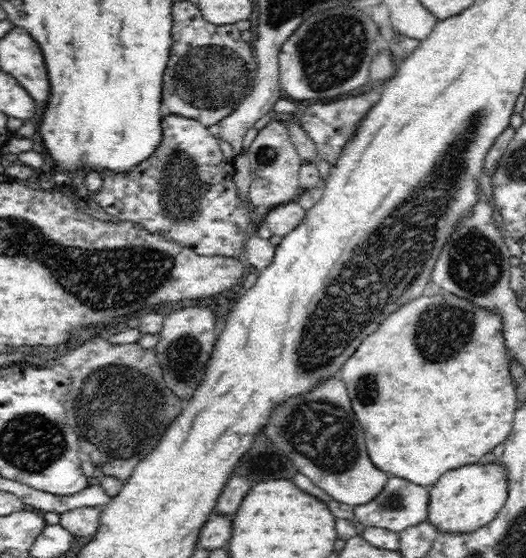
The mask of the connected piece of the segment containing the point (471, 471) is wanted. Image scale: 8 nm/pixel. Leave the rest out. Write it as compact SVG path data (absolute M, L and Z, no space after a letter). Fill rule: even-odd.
M500 459L496 463L467 464L446 472L429 491L428 520L438 532L469 534L489 524L503 508L508 496L508 484Z

